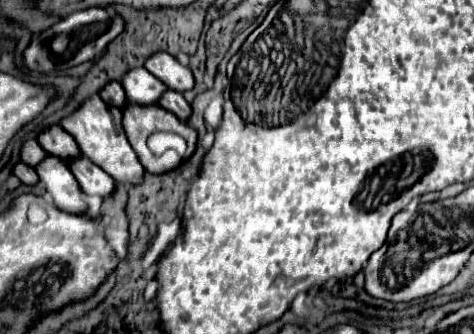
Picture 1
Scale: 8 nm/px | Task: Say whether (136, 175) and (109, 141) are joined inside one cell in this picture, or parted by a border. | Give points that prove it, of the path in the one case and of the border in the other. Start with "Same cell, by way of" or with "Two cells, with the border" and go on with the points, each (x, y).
Same cell, by way of (110, 166)

